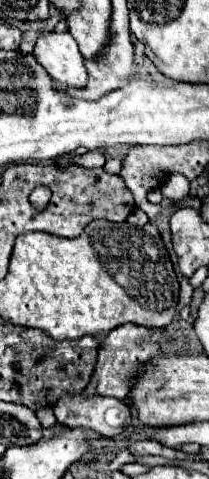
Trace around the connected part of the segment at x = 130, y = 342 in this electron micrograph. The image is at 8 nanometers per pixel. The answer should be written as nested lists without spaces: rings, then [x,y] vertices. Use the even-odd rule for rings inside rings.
[[[126,323],[122,327],[112,329],[104,339],[102,339],[102,347],[98,353],[98,363],[94,367],[94,373],[90,377],[88,387],[84,389],[86,397],[92,395],[104,395],[104,397],[114,397],[124,401],[128,397],[128,391],[132,387],[134,375],[142,369],[142,365],[146,361],[150,361],[152,357],[156,357],[160,353],[160,345],[156,343],[146,343],[144,339],[150,337],[150,333],[154,333],[156,329],[146,329],[146,327],[138,327],[132,323]]]

